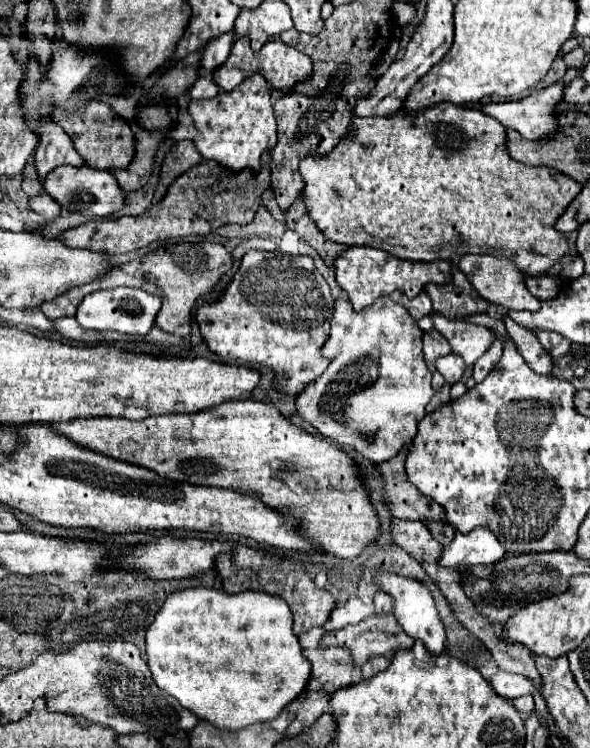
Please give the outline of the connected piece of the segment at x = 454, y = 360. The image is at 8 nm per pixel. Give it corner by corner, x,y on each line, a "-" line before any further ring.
454,353
436,359
436,371
440,371
448,383
458,383
464,369
466,369
466,365
464,365
462,357
458,357

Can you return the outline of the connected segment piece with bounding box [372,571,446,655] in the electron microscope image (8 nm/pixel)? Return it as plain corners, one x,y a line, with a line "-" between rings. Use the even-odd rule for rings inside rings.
376,573
372,577
372,581
376,581
386,593
390,593
394,597
394,615
398,619
398,623
402,625
402,629
412,637
412,639
418,639
426,645
426,649
434,655
440,655
444,653
444,643
446,643
446,633
444,633
444,625
438,617
438,611
436,611
436,605
434,605
434,599
428,591
428,587
420,585
418,581
414,579
406,579
402,575
392,575
392,573

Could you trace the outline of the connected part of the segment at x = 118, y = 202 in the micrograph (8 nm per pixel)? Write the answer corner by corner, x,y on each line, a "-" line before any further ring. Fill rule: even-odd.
62,165
54,169
44,179
44,191
50,193
50,197
54,197
70,213
80,213
86,217
106,217
124,205
122,191
120,191
116,177
110,171
90,169
88,165
82,165
82,167

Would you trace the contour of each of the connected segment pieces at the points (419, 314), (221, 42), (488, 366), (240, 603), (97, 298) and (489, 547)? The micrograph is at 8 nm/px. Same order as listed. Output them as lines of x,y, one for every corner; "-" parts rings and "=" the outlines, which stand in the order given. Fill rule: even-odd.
422,291
418,297
410,299
410,303
408,303
408,313
410,313
416,321
422,319
424,315
428,315
430,311
432,311
432,303
430,303
430,297
428,297
426,291
=
222,33
222,37
214,37
214,41
208,41
202,51
202,67
206,71
214,71
216,67
220,67
226,61
232,43
234,33
=
494,341
494,345
490,345
490,349
474,363
472,367
472,379
476,383
480,383
482,379
486,379
486,375
496,367
496,363
502,357
502,341
=
194,587
194,589
184,589
184,591
172,593
166,599
166,603
162,605
162,609
158,611
154,623
150,625
150,629
146,633
146,655
148,655
148,667
152,671
152,677
154,677
156,685
162,691
166,691
172,697
176,697
180,701
180,705
190,709
198,719
204,719
204,721
212,723
216,729
222,729
222,731
238,731
238,729
244,729
244,727
254,725
258,721
272,721
274,717
280,715
280,711
288,703
292,703
304,691
306,683
310,681
310,673
312,673
312,665
302,655
302,647
298,645
298,637
292,633
292,613
290,613
290,607
286,605
286,601
282,601
282,597
270,595
270,593
264,593
264,591
226,593
222,589
=
118,287
118,289
108,289
108,291
96,291
84,297
84,301
78,307
76,321
84,329
94,329
94,331
118,331
124,335
146,335
160,309
160,297
150,295
142,289
130,289
130,287
=
474,529
472,533
456,533
454,541
444,547
440,565
494,565
504,557
506,549
490,529

